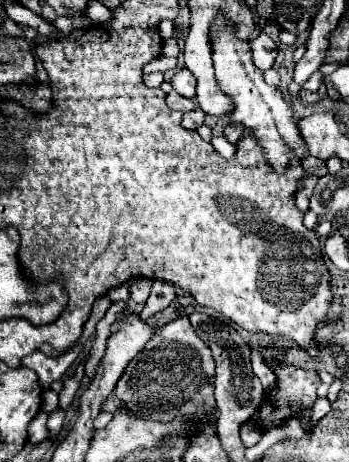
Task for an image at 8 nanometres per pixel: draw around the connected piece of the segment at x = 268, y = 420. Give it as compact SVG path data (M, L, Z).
M282 365L274 369L274 373L278 385L266 393L260 413L252 417L252 421L264 429L282 425L286 419L296 417L296 409L312 407L316 401L316 385L320 385L316 371Z

